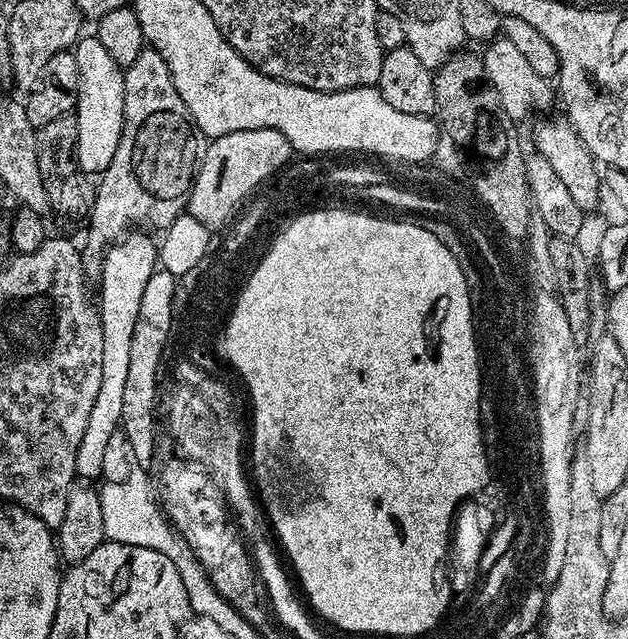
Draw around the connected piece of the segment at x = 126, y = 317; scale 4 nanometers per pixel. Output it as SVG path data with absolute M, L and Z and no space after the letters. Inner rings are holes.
M133 232L118 244L109 248L104 265L104 298L98 302L102 325L102 341L106 341L106 357L102 357L102 385L90 413L81 446L76 454L76 471L82 478L102 474L102 455L106 455L106 443L121 424L122 395L126 387L126 371L130 367L130 345L134 335L134 323L138 323L138 309L148 280L158 265L158 249L148 237Z

